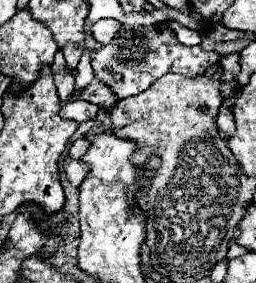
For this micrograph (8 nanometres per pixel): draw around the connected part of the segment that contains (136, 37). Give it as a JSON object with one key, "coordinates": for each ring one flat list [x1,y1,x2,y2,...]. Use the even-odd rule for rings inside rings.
{"coordinates":[[157,23,157,25,149,25,149,27,121,25,111,43,101,45,101,49,91,51,91,65,93,65,95,77,117,95,117,101,143,93,165,73,197,77,215,63,219,63,219,57,215,51,189,49,189,47,181,45,175,37,175,31,167,23],[113,73,121,73,123,79,113,81]]}

